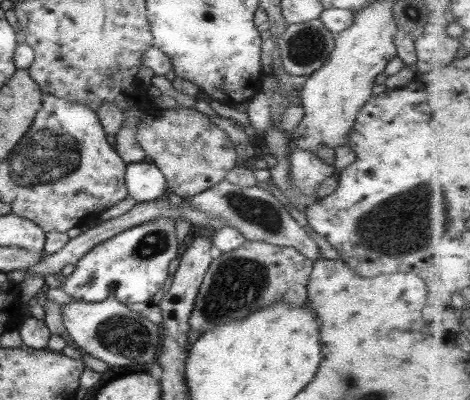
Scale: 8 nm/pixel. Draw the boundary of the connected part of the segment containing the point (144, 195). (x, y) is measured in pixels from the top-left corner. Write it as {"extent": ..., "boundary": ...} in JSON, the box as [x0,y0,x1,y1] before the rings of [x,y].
{"extent":[124,161,167,203],"boundary":[[[139,161],[126,163],[124,185],[127,195],[137,203],[145,203],[159,197],[167,190],[164,176],[153,163]]]}

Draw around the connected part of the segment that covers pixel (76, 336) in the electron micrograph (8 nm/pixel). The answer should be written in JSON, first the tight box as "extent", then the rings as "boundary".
{"extent":[60,297,161,368],"boundary":[[[113,297],[98,303],[74,301],[60,307],[62,323],[70,339],[89,356],[104,362],[108,368],[153,363],[161,350],[161,328],[142,315],[132,311]]]}

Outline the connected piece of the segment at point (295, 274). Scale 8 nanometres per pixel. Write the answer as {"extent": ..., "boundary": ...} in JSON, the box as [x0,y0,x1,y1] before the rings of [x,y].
{"extent":[187,241,312,337],"boundary":[[[243,241],[237,248],[222,252],[211,259],[196,292],[187,317],[189,336],[197,337],[276,302],[293,306],[306,304],[306,284],[311,269],[312,260],[294,248],[261,241]]]}

